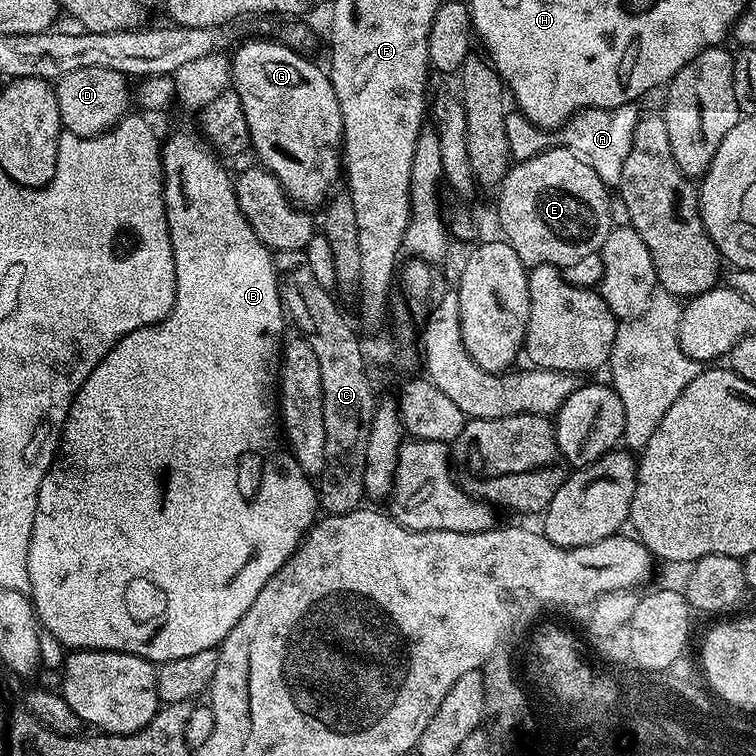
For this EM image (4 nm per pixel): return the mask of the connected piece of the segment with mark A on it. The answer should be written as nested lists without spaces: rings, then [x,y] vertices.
[[[623,104],[613,108],[584,108],[575,112],[565,124],[558,129],[559,147],[576,152],[591,166],[594,174],[602,178],[606,186],[619,185],[622,178],[622,165],[626,162],[626,154],[630,154],[630,146],[634,142],[634,130],[642,115],[636,104]]]

